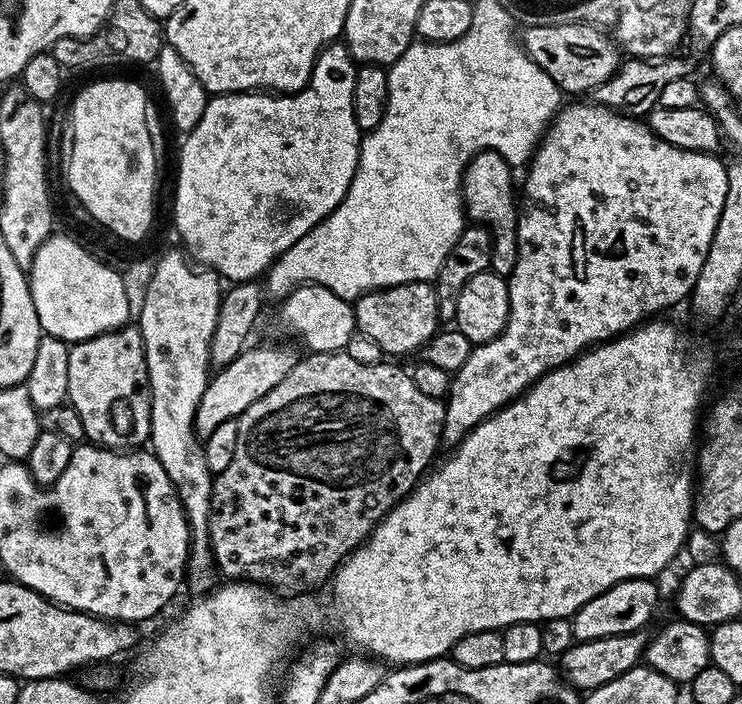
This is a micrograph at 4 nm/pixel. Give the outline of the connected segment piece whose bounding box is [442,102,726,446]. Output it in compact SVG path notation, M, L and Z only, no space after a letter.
M589 102L589 104L572 104L561 107L560 111L556 113L554 119L549 123L537 149L532 153L532 159L527 165L528 177L524 180L524 197L521 195L518 200L518 215L516 217L516 237L518 238L518 262L514 266L512 275L507 277L508 282L508 321L502 330L502 334L498 334L490 342L485 344L475 345L471 349L469 357L466 362L462 363L451 377L452 389L446 395L446 407L444 409L444 435L442 437L443 443L449 446L455 446L464 439L465 434L468 433L474 426L478 426L481 420L488 416L494 415L507 404L511 404L518 396L523 396L529 388L532 387L536 381L540 380L547 372L553 372L556 368L561 368L576 359L581 352L588 351L589 348L595 348L596 345L604 343L606 340L615 340L617 336L623 336L626 332L631 332L633 328L645 323L655 312L664 312L667 308L675 306L679 300L687 301L692 295L692 287L694 282L698 282L698 274L702 271L702 262L706 262L706 250L710 250L710 238L714 238L714 226L718 226L718 218L722 215L722 202L726 199L726 164L723 159L719 160L719 155L711 152L687 152L681 148L670 146L666 142L662 142L658 137L649 130L647 123L641 122L639 119L630 116L621 116L612 111L611 108L605 108L602 104Z

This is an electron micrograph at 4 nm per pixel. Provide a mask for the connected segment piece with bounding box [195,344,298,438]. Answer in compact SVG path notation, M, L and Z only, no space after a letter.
M264 344L261 348L252 347L245 347L240 356L234 358L234 362L223 365L217 371L220 373L217 376L215 373L209 379L196 411L197 436L206 437L217 426L222 426L222 422L239 418L251 404L258 402L258 398L262 398L262 394L274 390L274 386L278 386L278 382L282 382L282 378L290 374L298 359L297 353L292 353L288 348L279 348L276 344Z

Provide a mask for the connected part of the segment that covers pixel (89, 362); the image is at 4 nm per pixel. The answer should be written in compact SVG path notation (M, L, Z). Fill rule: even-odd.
M139 327L115 328L113 332L103 332L89 340L75 341L69 347L69 386L66 400L71 411L76 412L81 419L84 435L93 445L117 450L139 449L147 445L152 435L152 391L148 385L144 339Z

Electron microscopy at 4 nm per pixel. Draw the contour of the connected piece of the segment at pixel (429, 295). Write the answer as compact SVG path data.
M419 280L366 292L354 304L359 335L373 340L384 352L400 356L403 352L423 349L438 332L436 290L431 283Z

